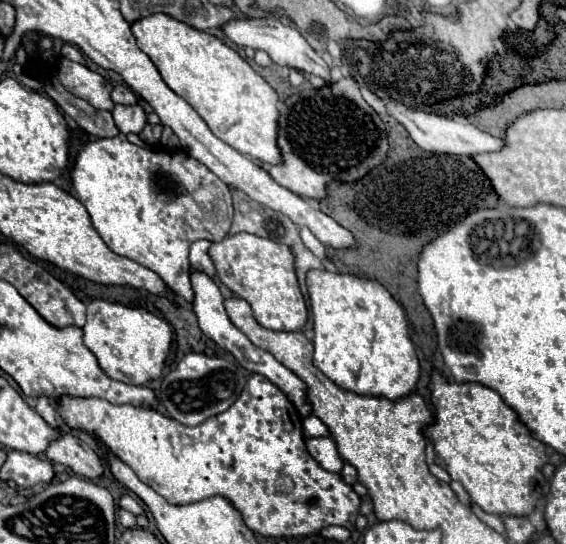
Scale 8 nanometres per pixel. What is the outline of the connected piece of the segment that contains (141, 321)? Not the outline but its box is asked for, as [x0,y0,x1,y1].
[83,300,171,386]

